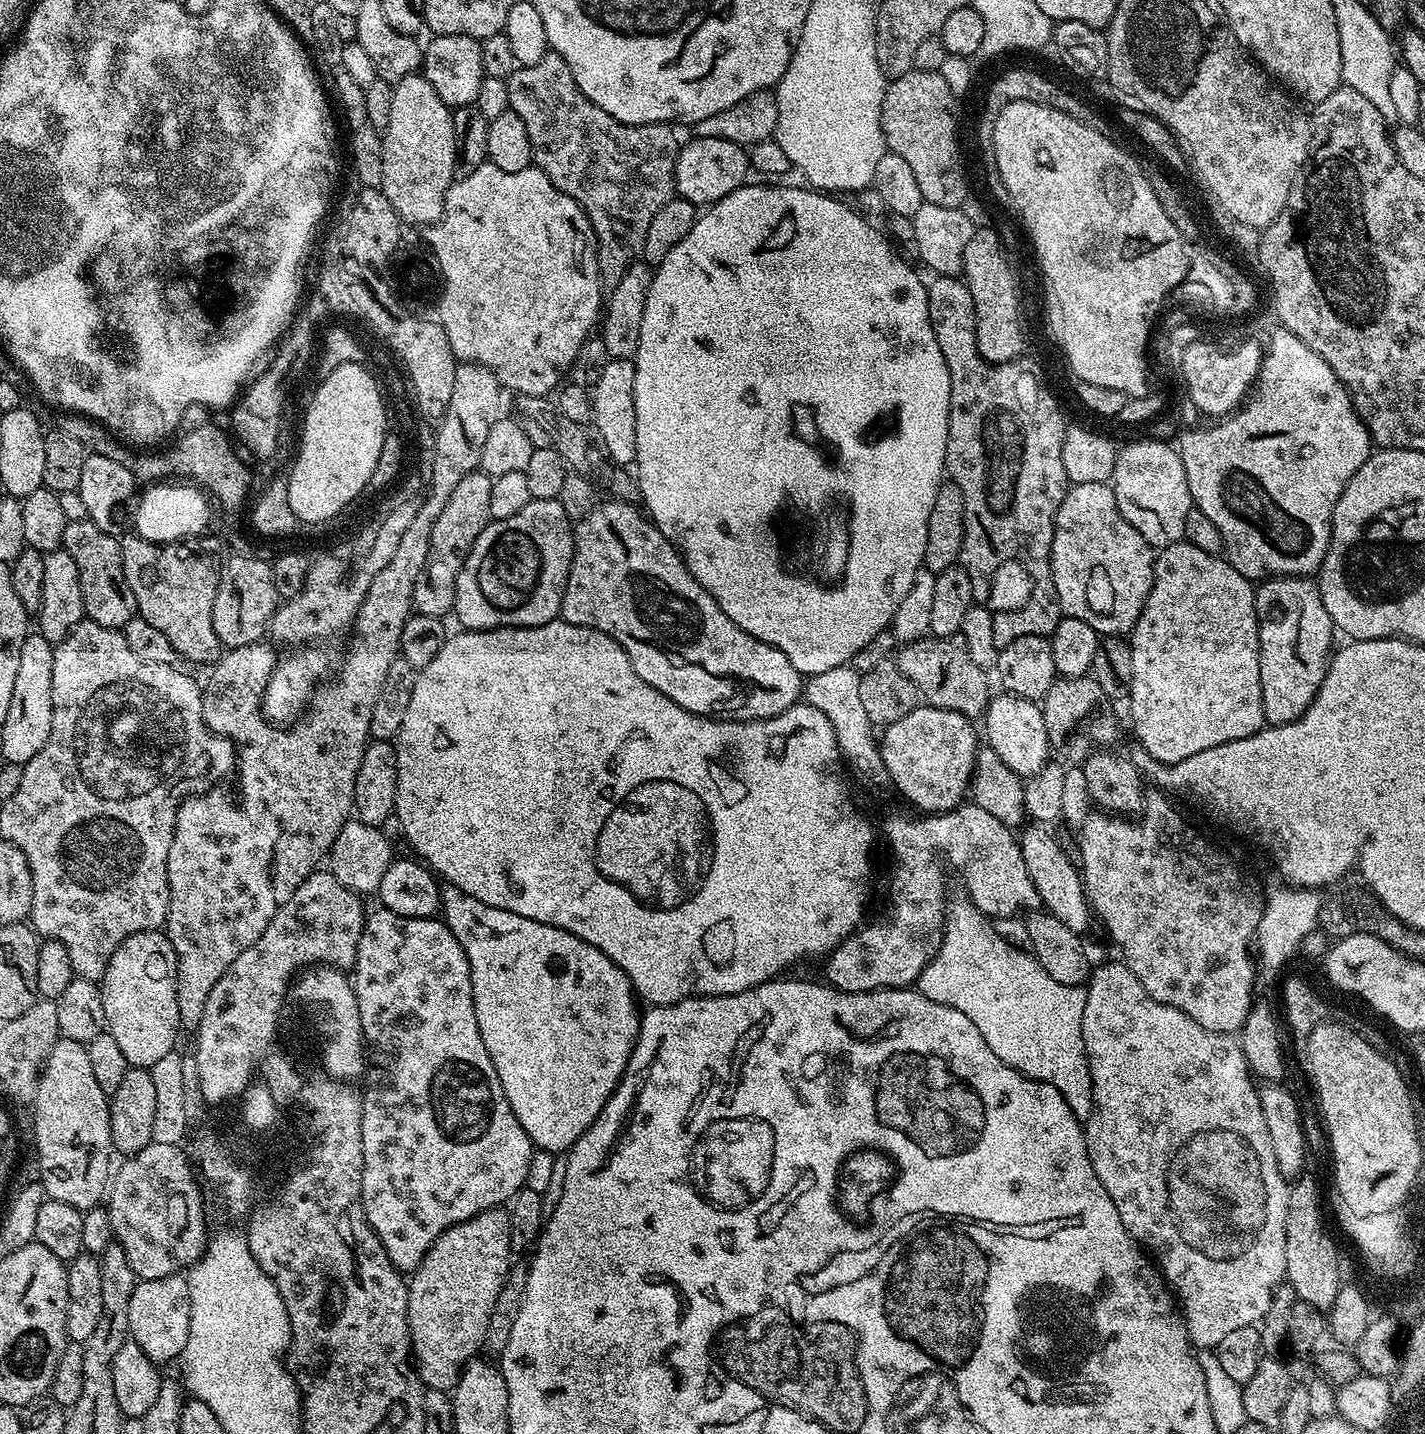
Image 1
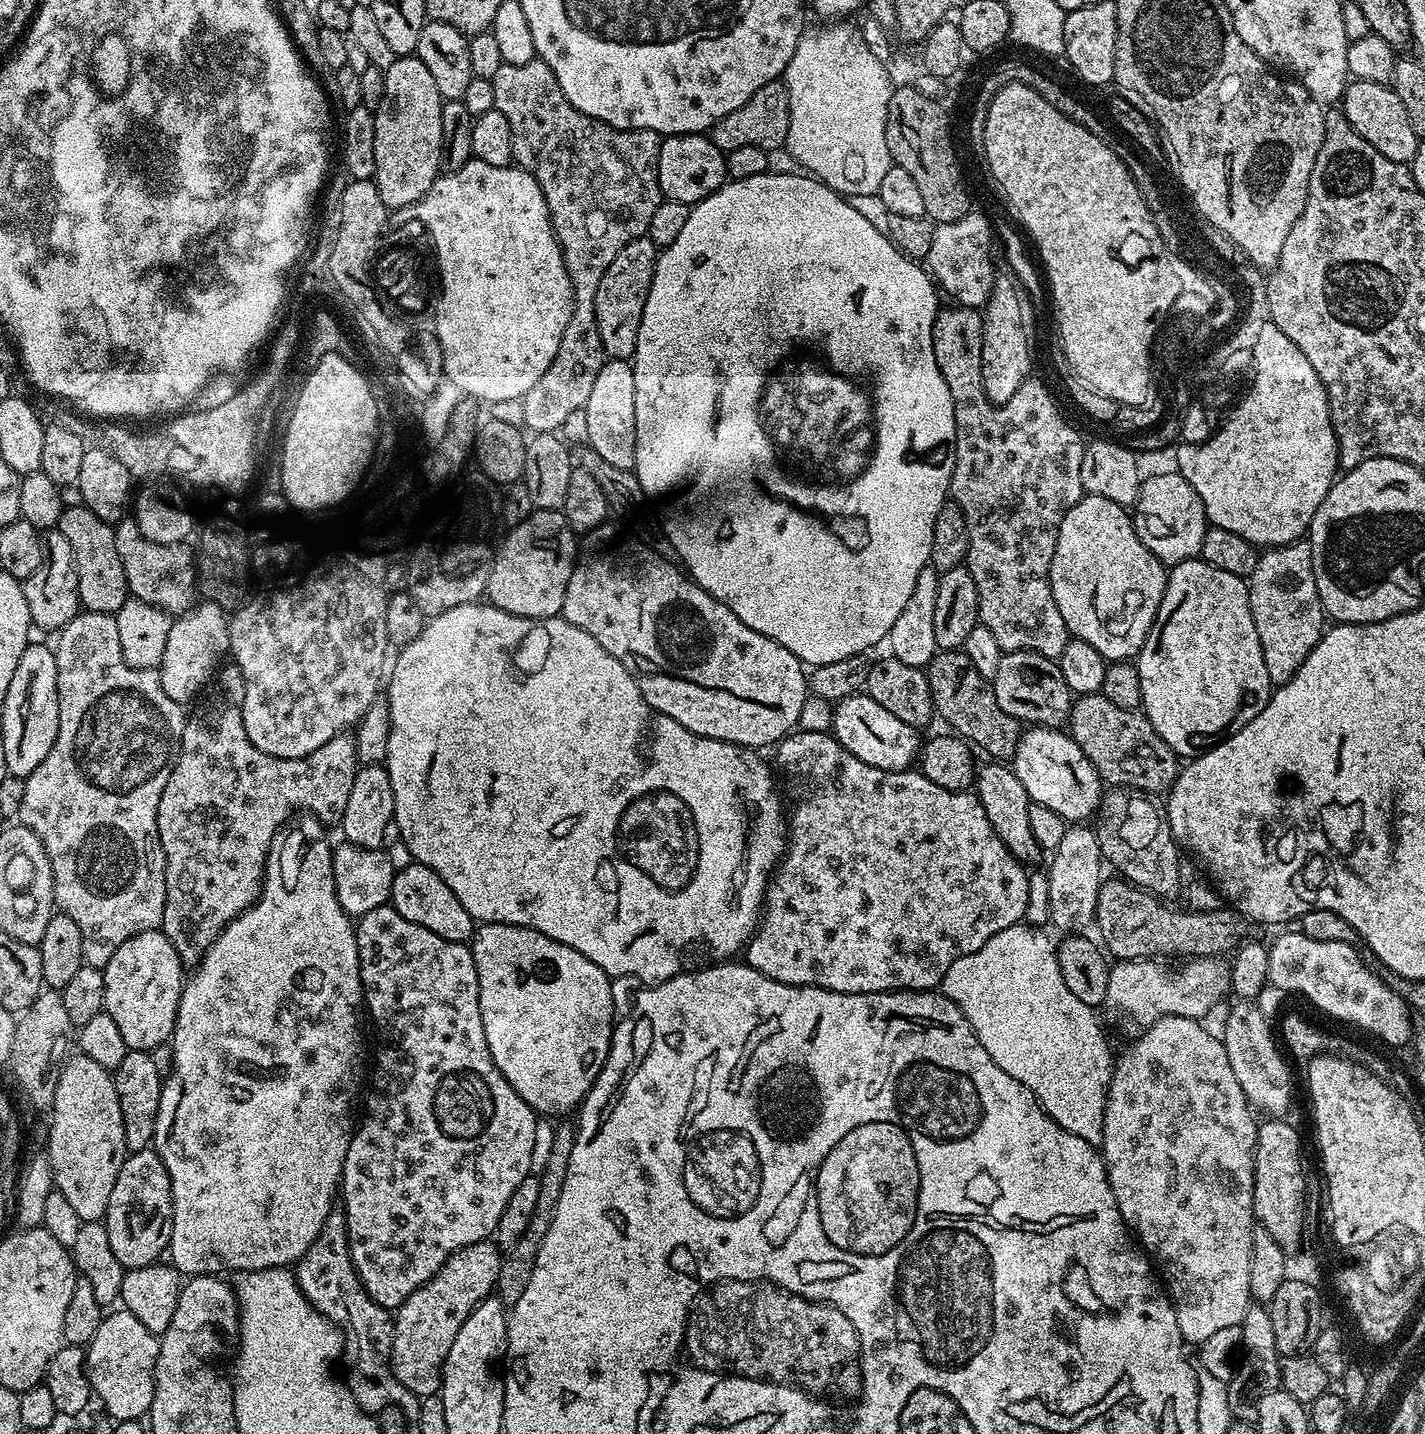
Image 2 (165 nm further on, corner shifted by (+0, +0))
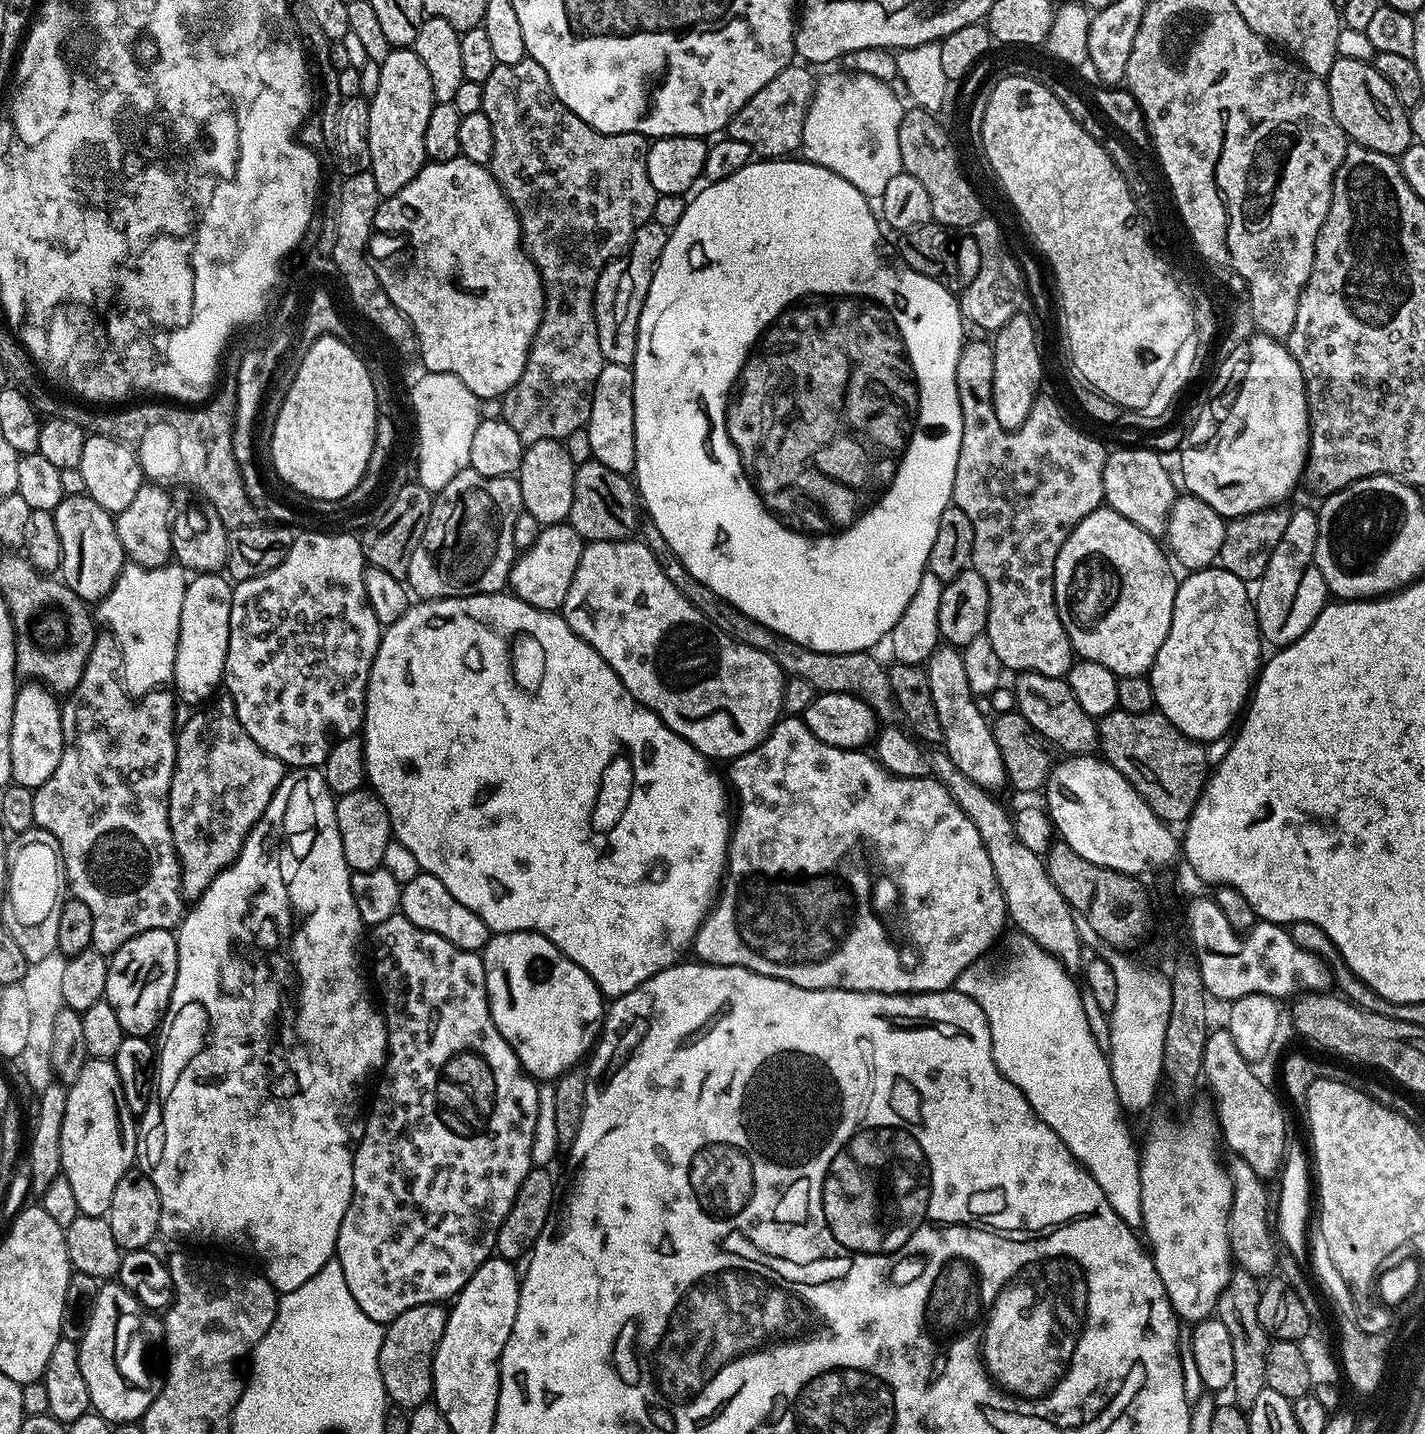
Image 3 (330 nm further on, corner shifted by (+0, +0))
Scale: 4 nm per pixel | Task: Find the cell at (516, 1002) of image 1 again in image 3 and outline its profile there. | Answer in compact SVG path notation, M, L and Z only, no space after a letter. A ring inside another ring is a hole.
M497 932L489 935L482 959L494 1026L498 1026L502 1038L510 1042L529 1076L540 1082L555 1081L563 1072L577 1067L593 1051L606 1015L605 997L590 974L586 974L582 966L570 962L554 942L537 932Z

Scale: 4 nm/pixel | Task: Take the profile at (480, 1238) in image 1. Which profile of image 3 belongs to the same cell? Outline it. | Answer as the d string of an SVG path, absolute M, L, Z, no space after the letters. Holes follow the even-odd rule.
M443 1303L423 1304L414 1306L414 1310L406 1310L402 1314L398 1314L398 1318L394 1318L391 1324L385 1327L384 1341L380 1351L380 1373L382 1382L388 1391L389 1401L395 1407L411 1410L419 1404L429 1403L432 1396L432 1359L436 1353L438 1342L446 1330L447 1321L448 1308Z

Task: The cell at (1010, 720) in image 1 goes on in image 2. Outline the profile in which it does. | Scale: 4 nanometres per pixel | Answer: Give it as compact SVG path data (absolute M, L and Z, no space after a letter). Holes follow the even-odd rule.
M1032 726L1021 731L1018 750L1012 755L1013 774L1026 786L1026 794L1033 804L1054 810L1066 822L1084 822L1097 815L1102 795L1102 781L1098 770L1082 754L1078 742L1060 728Z

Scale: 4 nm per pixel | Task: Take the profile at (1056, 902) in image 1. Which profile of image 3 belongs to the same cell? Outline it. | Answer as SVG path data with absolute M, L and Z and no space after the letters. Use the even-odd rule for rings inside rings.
M940 646L926 662L931 697L934 708L944 731L942 748L947 752L950 762L966 774L970 782L982 788L997 790L1005 787L1006 777L1002 754L998 750L998 742L994 742L994 734L990 727L989 717L980 713L977 697L970 686L970 678L966 674L964 653L955 646Z

